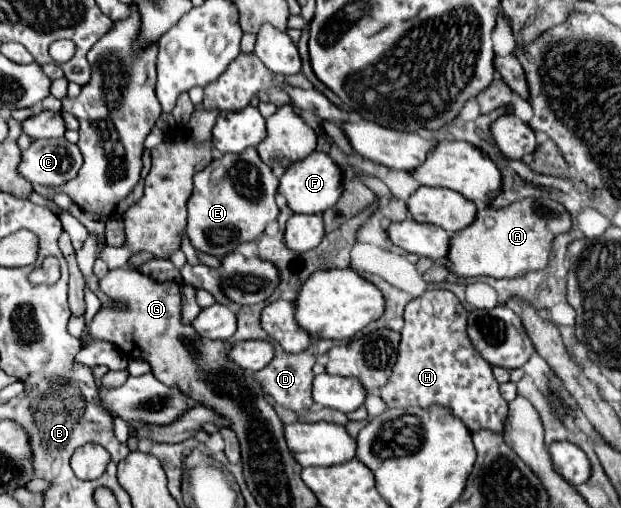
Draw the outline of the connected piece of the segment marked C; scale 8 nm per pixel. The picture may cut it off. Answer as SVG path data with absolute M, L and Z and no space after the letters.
M65 138L35 140L21 152L17 172L31 184L61 186L77 176L83 164L77 144L69 144Z

